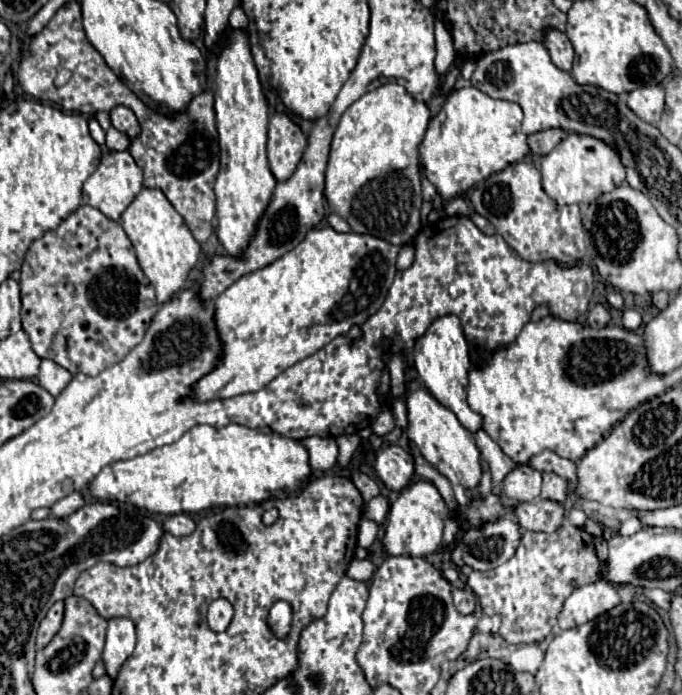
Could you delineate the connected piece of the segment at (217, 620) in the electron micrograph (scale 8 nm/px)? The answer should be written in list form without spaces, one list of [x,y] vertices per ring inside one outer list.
[[[215,599],[211,605],[209,605],[209,615],[207,615],[207,619],[209,619],[209,627],[213,629],[213,631],[225,631],[227,627],[229,627],[229,623],[231,623],[231,617],[233,617],[233,607],[231,607],[231,603],[229,601],[225,601],[225,599]]]

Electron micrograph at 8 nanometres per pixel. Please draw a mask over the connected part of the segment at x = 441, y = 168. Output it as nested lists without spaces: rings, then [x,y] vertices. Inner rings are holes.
[[[475,87],[453,91],[441,111],[431,119],[419,147],[427,179],[443,199],[453,199],[507,165],[523,161],[529,155],[529,143],[521,131],[521,121],[523,111],[517,103],[491,99]]]

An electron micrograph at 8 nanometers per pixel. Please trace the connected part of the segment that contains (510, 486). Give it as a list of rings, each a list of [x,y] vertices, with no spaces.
[[[517,465],[503,481],[503,493],[507,499],[535,501],[541,497],[541,473],[529,465]]]

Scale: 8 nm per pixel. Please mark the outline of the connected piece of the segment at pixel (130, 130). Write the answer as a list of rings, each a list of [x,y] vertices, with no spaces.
[[[119,105],[119,107],[111,109],[109,115],[111,115],[111,125],[113,125],[117,131],[125,133],[125,135],[131,137],[131,139],[139,135],[139,123],[137,123],[137,117],[135,117],[135,113],[133,113],[129,107]]]

